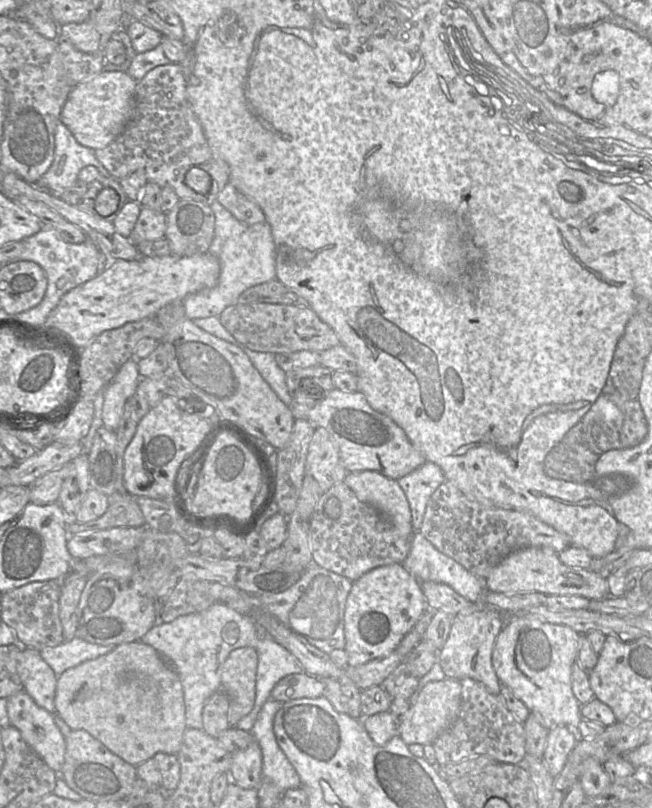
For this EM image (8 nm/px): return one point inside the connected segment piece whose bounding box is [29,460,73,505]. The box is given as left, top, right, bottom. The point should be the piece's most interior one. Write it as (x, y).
(45, 490)

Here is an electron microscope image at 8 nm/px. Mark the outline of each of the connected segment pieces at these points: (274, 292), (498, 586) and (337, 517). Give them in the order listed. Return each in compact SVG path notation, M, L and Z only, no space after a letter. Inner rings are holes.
M276 278L245 290L237 300L238 304L269 303L309 307L308 301L294 290L286 287Z
M524 547L508 554L485 578L485 589L499 593L539 592L546 596L582 596L589 600L609 597L605 577L588 569L567 566L560 561L557 553L544 547Z
M343 482L321 495L310 517L309 529L313 562L351 581L377 567L402 564L412 538L403 536L384 514L360 501Z

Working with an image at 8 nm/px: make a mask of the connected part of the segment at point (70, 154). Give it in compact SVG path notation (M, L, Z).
M58 121L56 124L54 142L54 160L50 168L38 181L38 187L51 192L54 195L62 195L64 192L70 191L70 188L78 181L80 170L86 166L94 166L103 177L112 176L110 173L107 173L108 171L104 168L101 162L97 160L95 156L96 150L79 144L69 129L61 121Z

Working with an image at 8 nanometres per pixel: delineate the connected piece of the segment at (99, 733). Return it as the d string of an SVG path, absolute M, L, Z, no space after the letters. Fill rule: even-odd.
M141 641L119 644L111 652L58 675L54 706L55 713L72 730L87 731L134 766L152 759L156 753L176 755L184 732L189 728L185 719L184 694L176 672L159 657L157 650Z

